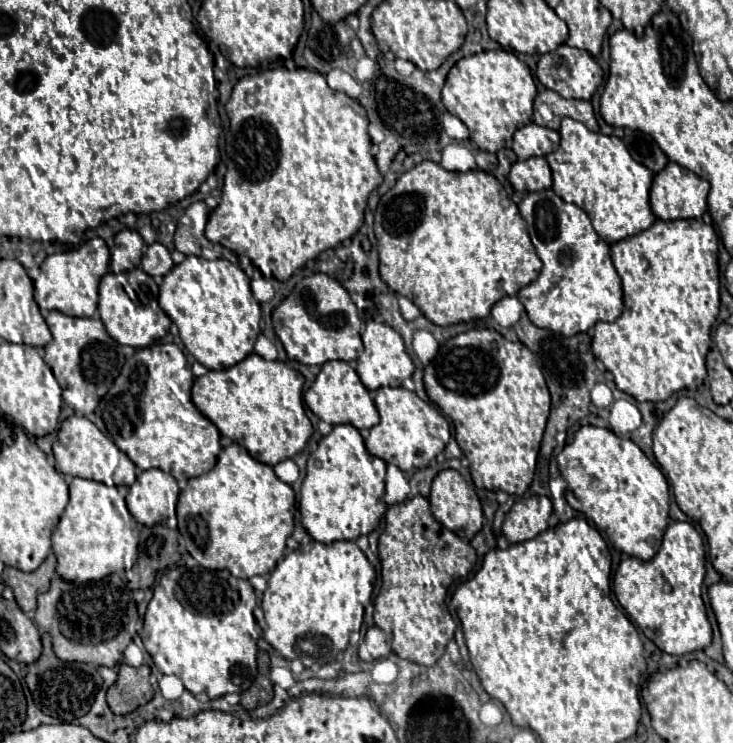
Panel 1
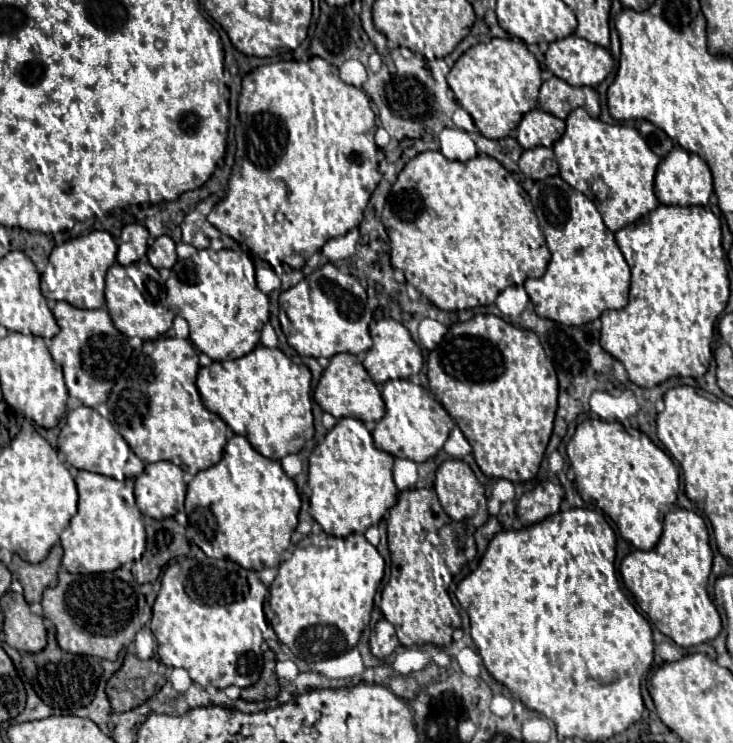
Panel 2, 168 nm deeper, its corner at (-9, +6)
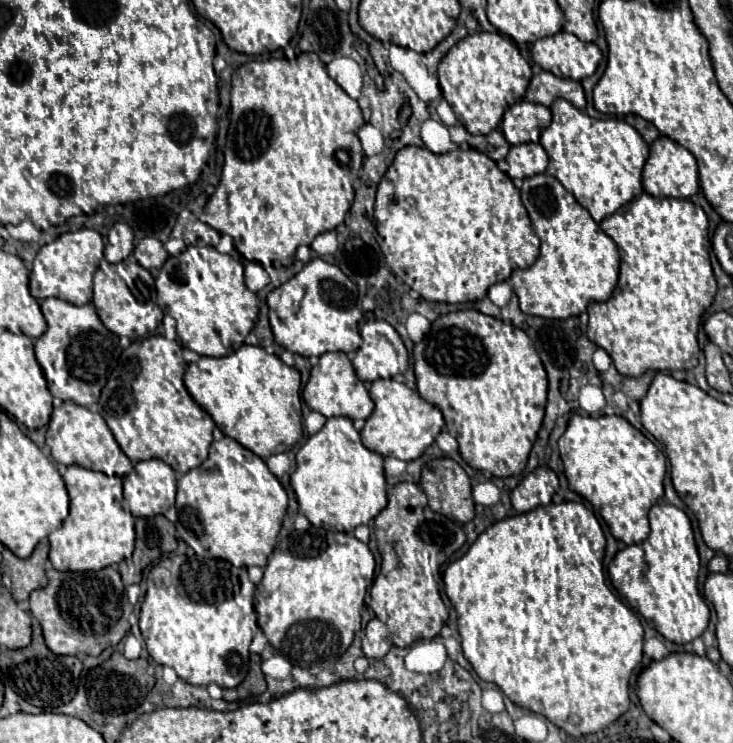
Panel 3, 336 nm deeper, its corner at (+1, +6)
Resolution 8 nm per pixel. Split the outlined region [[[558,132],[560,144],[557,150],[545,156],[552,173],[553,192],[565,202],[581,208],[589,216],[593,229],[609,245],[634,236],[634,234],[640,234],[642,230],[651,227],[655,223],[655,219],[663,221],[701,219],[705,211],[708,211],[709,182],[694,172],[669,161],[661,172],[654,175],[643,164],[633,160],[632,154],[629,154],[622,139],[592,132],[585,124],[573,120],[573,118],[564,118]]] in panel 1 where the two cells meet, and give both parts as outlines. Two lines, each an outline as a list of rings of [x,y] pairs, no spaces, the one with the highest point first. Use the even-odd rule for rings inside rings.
[[[564,118],[558,130],[560,144],[557,150],[545,156],[553,180],[553,192],[565,202],[581,208],[593,224],[593,229],[609,245],[625,238],[640,234],[655,223],[655,215],[650,206],[650,188],[654,174],[641,163],[637,163],[629,154],[622,139],[615,136],[592,132],[585,124],[573,118]]]
[[[669,161],[667,166],[654,175],[650,188],[650,206],[656,219],[669,221],[678,219],[701,219],[708,211],[707,197],[710,185],[707,180],[686,170],[675,162]]]

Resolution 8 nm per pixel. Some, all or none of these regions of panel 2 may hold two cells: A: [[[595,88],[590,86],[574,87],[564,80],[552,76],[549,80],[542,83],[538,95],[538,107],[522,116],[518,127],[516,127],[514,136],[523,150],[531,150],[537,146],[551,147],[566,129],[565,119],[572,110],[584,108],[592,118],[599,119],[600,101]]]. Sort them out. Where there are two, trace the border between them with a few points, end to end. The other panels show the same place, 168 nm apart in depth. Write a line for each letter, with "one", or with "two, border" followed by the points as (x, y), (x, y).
A: two, border (537, 107), (551, 114), (564, 120)

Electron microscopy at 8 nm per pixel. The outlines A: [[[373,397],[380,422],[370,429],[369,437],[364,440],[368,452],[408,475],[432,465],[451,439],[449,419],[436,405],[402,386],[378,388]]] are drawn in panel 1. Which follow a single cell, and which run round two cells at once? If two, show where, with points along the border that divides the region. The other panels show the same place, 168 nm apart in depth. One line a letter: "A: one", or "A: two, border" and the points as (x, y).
A: one

